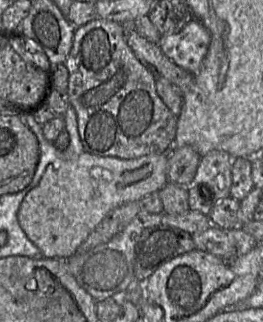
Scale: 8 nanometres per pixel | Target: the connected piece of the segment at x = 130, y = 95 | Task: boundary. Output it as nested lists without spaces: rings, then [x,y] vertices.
[[[95,18],[76,27],[73,44],[64,62],[68,69],[68,97],[76,112],[80,140],[85,152],[104,157],[134,159],[161,154],[174,146],[178,116],[159,97],[156,77],[136,57],[127,43],[126,25]]]

